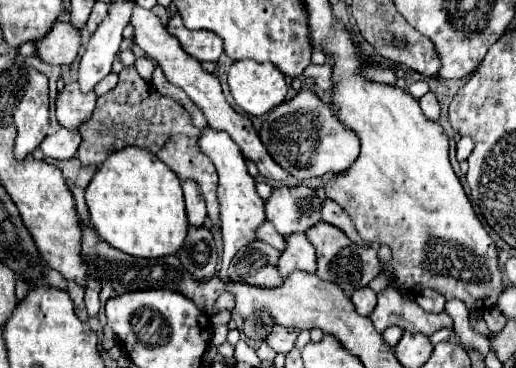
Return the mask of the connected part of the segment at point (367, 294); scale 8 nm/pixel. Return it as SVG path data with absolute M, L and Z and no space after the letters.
M367 286L367 288L359 288L357 292L351 294L351 302L355 304L355 310L361 314L361 316L369 316L377 304L377 296L375 292Z

